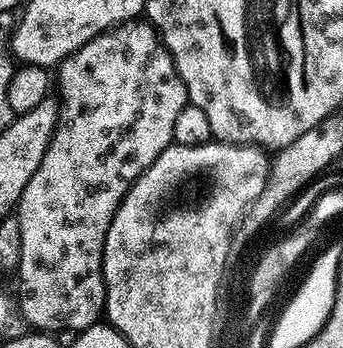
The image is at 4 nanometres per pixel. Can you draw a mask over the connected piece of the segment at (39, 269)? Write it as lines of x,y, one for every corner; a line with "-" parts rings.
131,20
128,22
122,23
120,26
115,26
113,30
99,35
97,38
94,38
93,41
82,46
73,56
66,59
65,62
61,63
60,69
57,71
58,78
62,81
62,88
64,90
64,98
66,100
66,106
64,102
64,117
61,119
60,125
57,130
54,131
54,139
50,141
50,147
48,152
44,154
44,160
40,162
40,168
36,168
36,176
32,176
32,180
28,180
28,184
24,188
22,193
22,200
20,205
16,210
16,217
18,224
20,226
20,232
22,236
22,258
18,262
16,267
16,273
22,277
22,286
26,289
26,295
22,298
22,310
20,306
20,314
23,314
28,321
31,322
33,329
38,332
59,332
58,330
74,330
73,332
81,332
87,330
89,326
95,325
103,317
105,308
106,308
106,281
102,275
102,253
104,252
104,240
108,236
108,228
112,224
114,219
115,212
120,208
120,204
124,200
124,196
130,187
133,186
134,181
144,173
144,171
151,166
151,164
161,156
162,153
167,150
170,145
174,142
174,129
176,128
176,116
180,116
180,112
183,110
186,105
188,105
188,99
186,97
186,85
183,84
182,78
178,75
178,69
174,66
174,59
171,58
170,54
167,53
164,46
160,45
159,35
155,32
154,28
150,26
147,21
144,20

